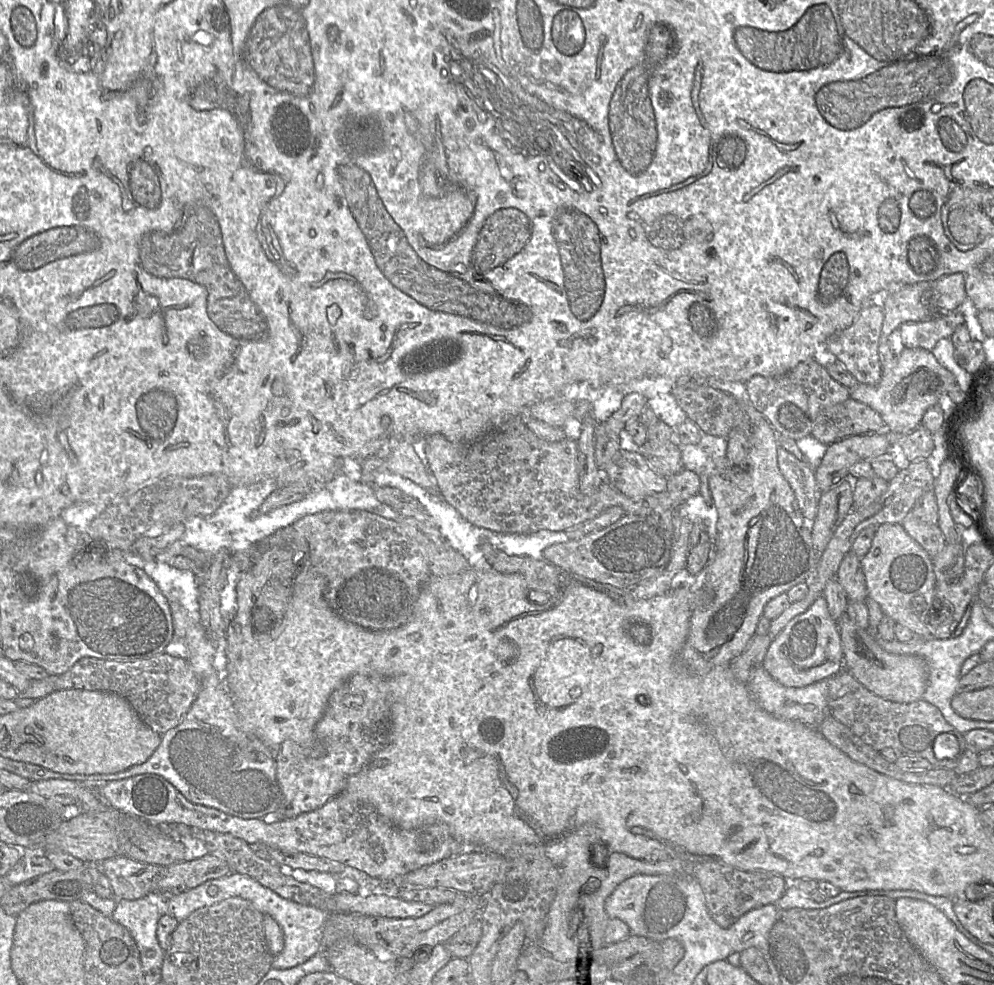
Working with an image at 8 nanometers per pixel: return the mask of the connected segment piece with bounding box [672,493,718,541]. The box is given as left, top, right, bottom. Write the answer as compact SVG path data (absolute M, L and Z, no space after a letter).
M698 493L688 498L688 500L680 504L677 508L673 509L672 511L673 511L673 516L678 515L681 518L688 518L692 523L703 522L708 530L711 541L713 541L715 536L716 523L718 521L718 512L713 503L711 493L709 494L710 494L712 505L708 505L704 497L700 493Z

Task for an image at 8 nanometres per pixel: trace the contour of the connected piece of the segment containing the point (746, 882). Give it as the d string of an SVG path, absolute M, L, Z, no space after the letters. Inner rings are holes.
M708 860L693 866L691 871L682 871L692 874L699 882L706 900L707 908L721 927L731 926L746 912L767 904L776 904L784 894L790 881L783 876L768 871L745 871L719 860Z

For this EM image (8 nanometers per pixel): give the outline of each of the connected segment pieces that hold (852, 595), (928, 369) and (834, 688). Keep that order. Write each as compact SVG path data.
M847 552L835 576L845 590L849 601L864 601L867 596L865 575L860 561L861 558L854 552Z
M904 347L899 356L895 355L894 367L882 369L878 384L857 382L848 389L850 398L867 405L880 415L886 430L896 436L905 436L920 425L925 412L937 404L940 396L948 393L955 384L954 375L938 363L931 351Z
M846 669L828 678L828 706L829 714L834 719L878 752L884 748L894 748L905 756L926 759L934 768L944 768L947 760L938 760L933 752L934 741L939 734L951 732L956 737L960 756L966 748L963 735L945 720L933 704L924 700L911 703L885 700L867 690Z

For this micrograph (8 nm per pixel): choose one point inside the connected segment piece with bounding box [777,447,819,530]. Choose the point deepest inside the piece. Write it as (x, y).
(801, 477)

